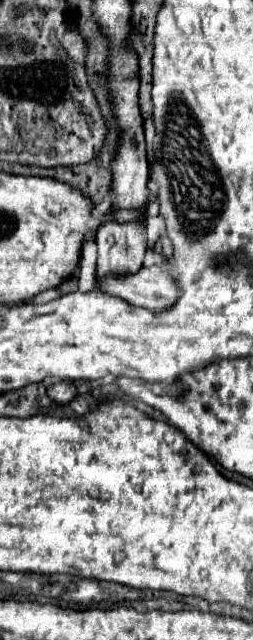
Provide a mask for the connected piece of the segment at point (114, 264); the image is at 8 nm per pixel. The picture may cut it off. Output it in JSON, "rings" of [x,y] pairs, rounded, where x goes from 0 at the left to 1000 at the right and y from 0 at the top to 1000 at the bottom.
{"rings":[[[415,348],[383,364],[383,436],[526,430],[565,417],[581,348]]]}

